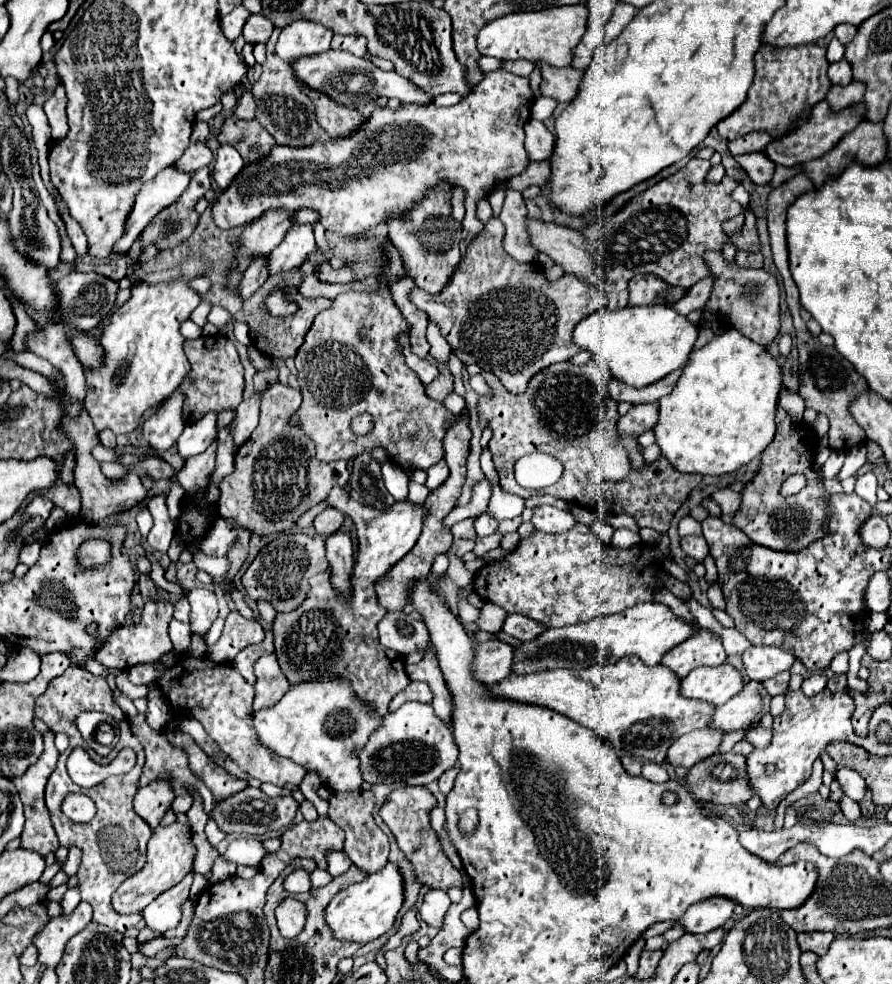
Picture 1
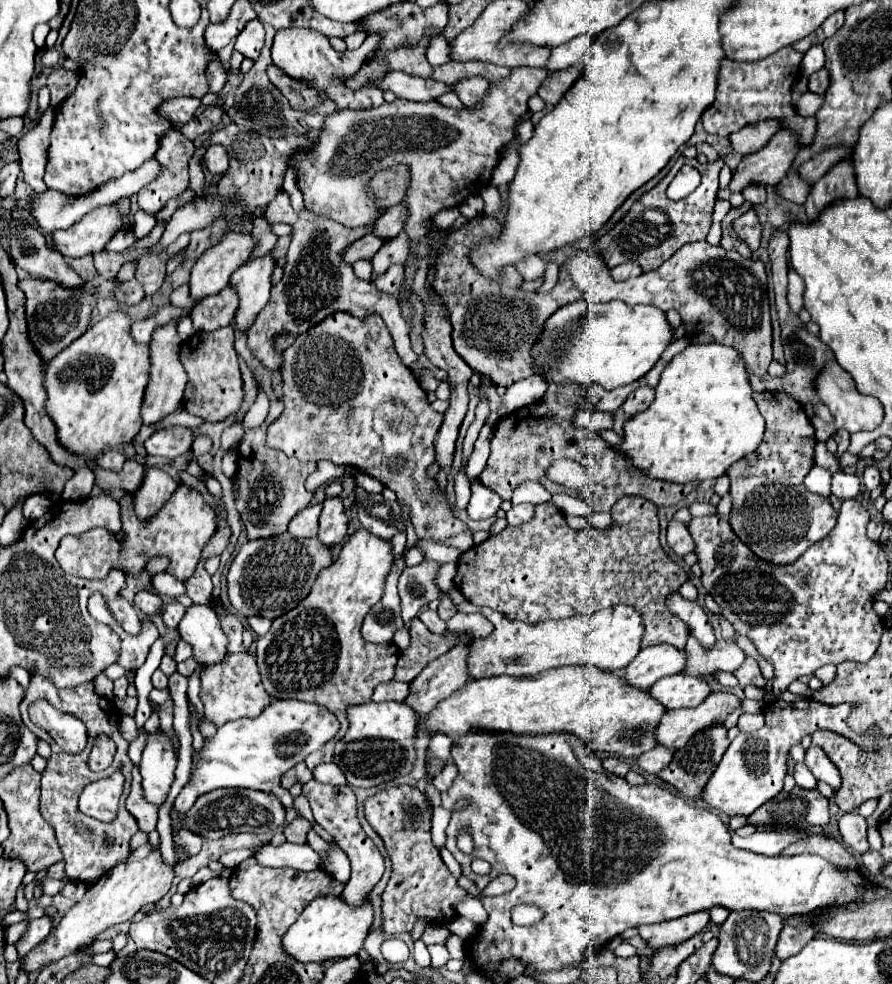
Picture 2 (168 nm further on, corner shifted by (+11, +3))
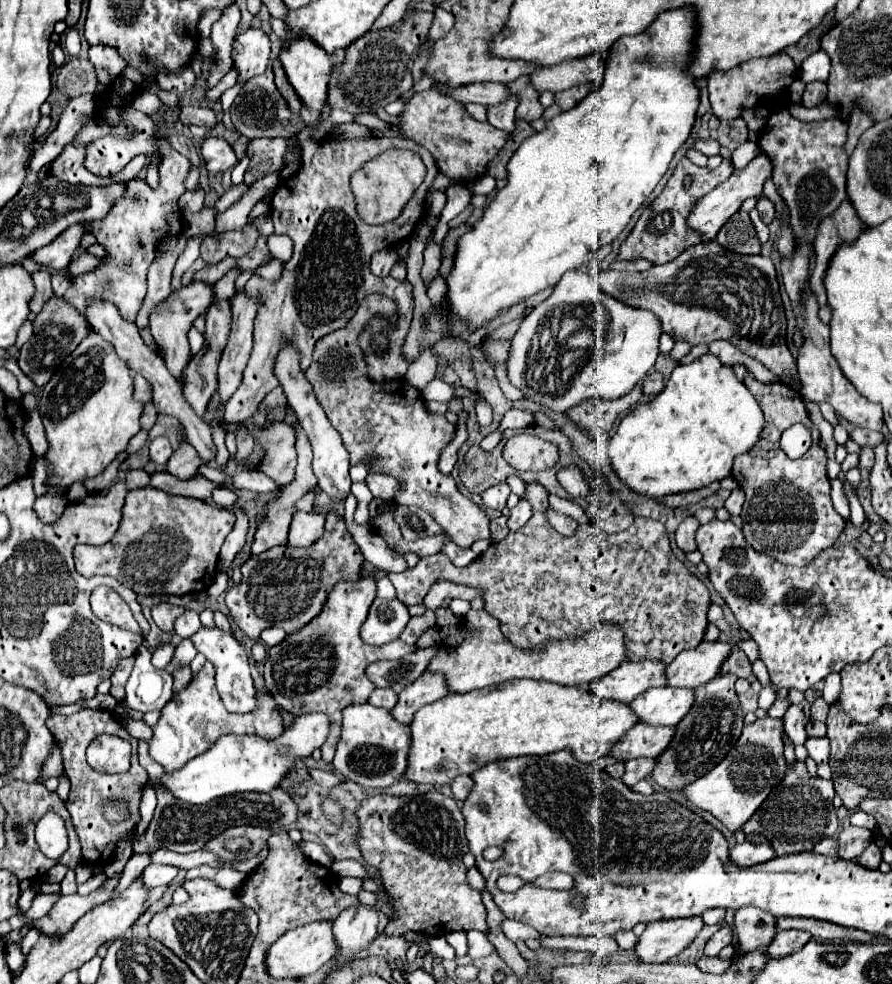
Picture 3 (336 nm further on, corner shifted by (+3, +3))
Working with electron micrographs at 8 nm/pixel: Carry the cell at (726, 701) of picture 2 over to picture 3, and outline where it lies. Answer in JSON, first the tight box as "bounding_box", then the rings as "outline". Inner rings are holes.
{"bounding_box":[611,723,675,761],"outline":[[[637,723],[627,735],[615,745],[611,757],[627,761],[633,757],[659,757],[669,745],[675,727],[647,727],[647,723]]]}

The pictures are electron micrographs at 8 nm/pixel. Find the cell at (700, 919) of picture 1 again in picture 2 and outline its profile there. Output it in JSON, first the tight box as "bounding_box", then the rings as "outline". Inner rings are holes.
{"bounding_box":[639,911,709,951],"outline":[[[701,911],[699,915],[687,915],[675,921],[643,925],[639,927],[639,935],[643,937],[643,941],[651,951],[657,951],[661,947],[673,947],[691,939],[693,935],[701,933],[707,923],[709,923],[709,911]]]}

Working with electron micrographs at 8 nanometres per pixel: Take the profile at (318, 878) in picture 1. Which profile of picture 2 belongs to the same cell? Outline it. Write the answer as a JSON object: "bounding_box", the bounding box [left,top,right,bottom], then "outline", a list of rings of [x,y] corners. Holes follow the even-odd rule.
{"bounding_box":[255,843,319,871],"outline":[[[283,843],[279,847],[265,845],[255,859],[267,867],[291,867],[297,871],[313,871],[319,867],[319,855],[309,845]]]}

